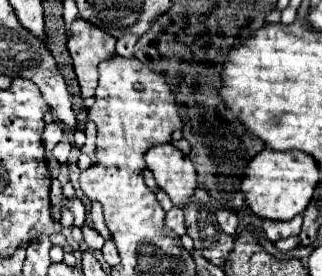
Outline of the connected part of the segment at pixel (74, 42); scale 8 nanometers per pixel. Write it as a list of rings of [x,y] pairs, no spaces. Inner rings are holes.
[[[77,17],[71,23],[73,35],[67,41],[67,49],[73,59],[81,97],[93,97],[97,87],[97,65],[115,53],[115,37],[95,31],[95,25]],[[97,33],[97,35],[95,35]]]

